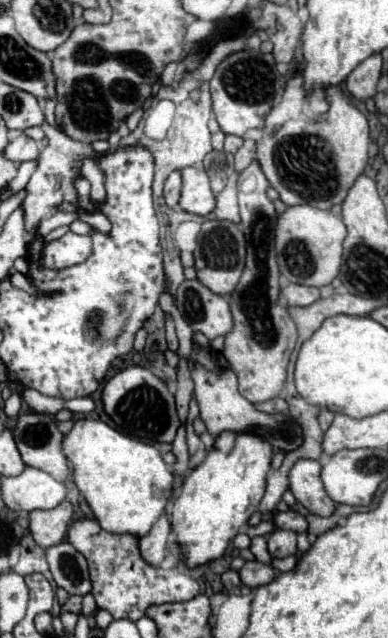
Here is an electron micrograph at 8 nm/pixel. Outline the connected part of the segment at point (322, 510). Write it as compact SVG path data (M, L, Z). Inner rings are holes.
M298 460L290 472L290 490L308 512L326 518L332 516L336 502L328 498L320 472L318 460Z

